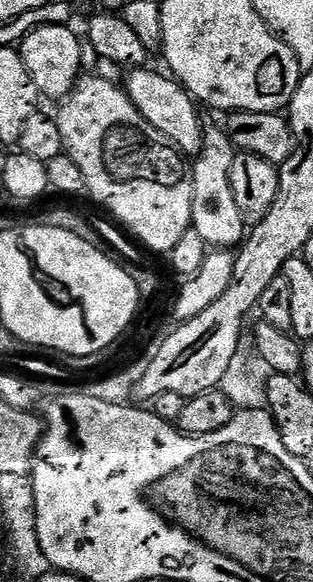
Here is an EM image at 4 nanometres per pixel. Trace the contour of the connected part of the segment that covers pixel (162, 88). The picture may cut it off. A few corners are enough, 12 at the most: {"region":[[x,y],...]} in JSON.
{"region":[[132,69],[138,113],[177,151],[199,155],[205,124],[171,74]]}

